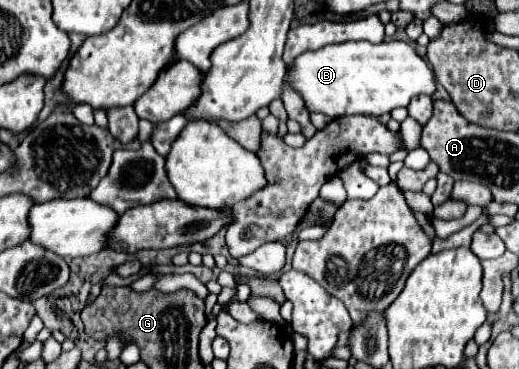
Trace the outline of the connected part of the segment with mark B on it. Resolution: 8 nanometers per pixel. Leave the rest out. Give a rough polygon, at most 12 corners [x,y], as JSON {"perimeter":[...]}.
{"perimeter":[[411,44],[299,54],[285,84],[307,112],[381,116],[433,94]]}

